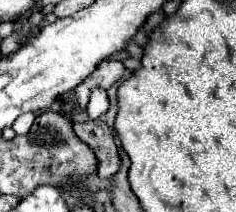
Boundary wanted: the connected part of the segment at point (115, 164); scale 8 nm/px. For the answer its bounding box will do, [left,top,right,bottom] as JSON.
[73,122,119,182]

